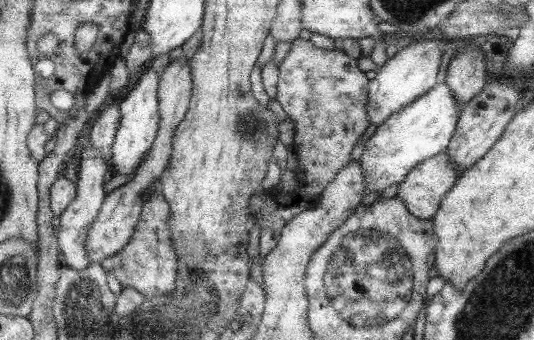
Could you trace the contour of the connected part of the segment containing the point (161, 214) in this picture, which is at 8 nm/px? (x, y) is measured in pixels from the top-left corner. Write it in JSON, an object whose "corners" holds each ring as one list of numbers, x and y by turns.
{"corners":[[154,189,150,198,144,202,140,220,134,235,126,247,114,256,104,258,101,265,108,273,114,275,122,288,134,288,145,299,151,300,167,293,175,293,176,276,179,268,179,257,171,240,171,229,168,220,171,218,171,205,162,192]]}

